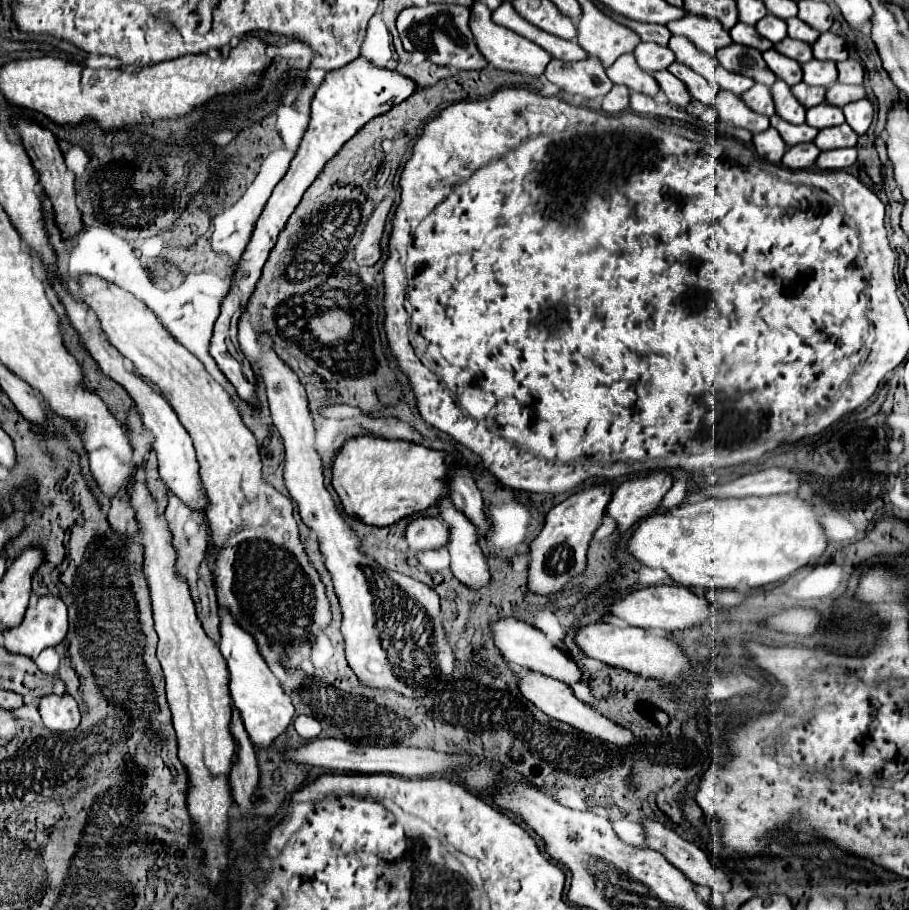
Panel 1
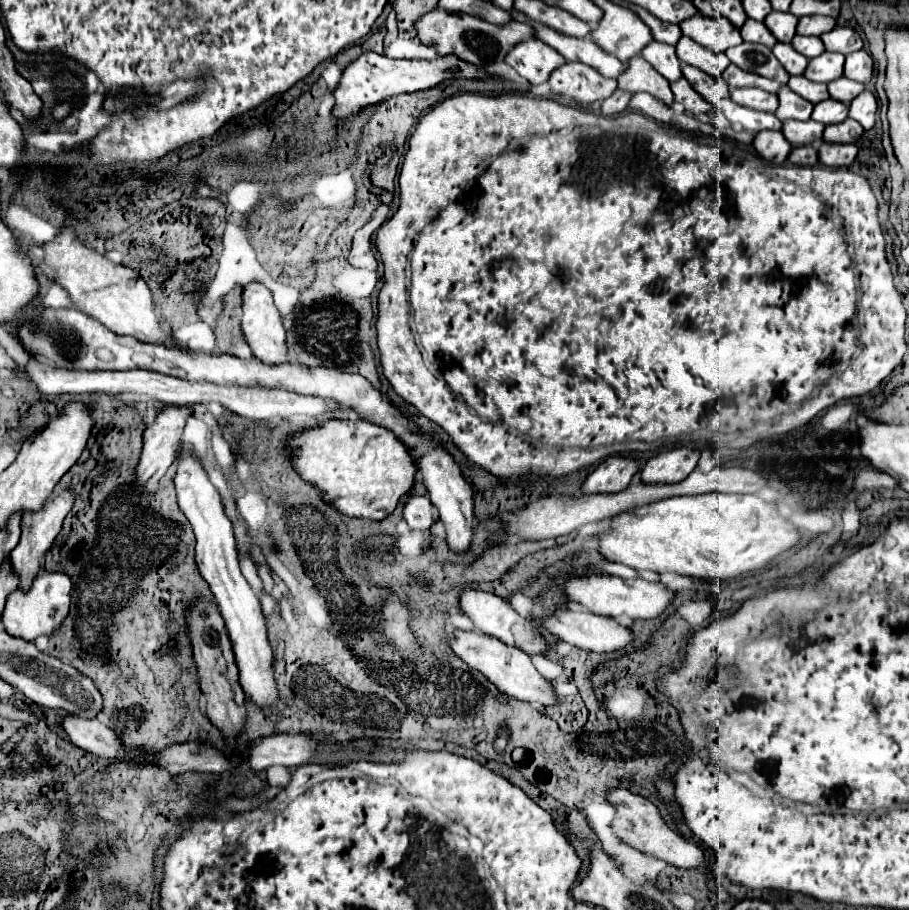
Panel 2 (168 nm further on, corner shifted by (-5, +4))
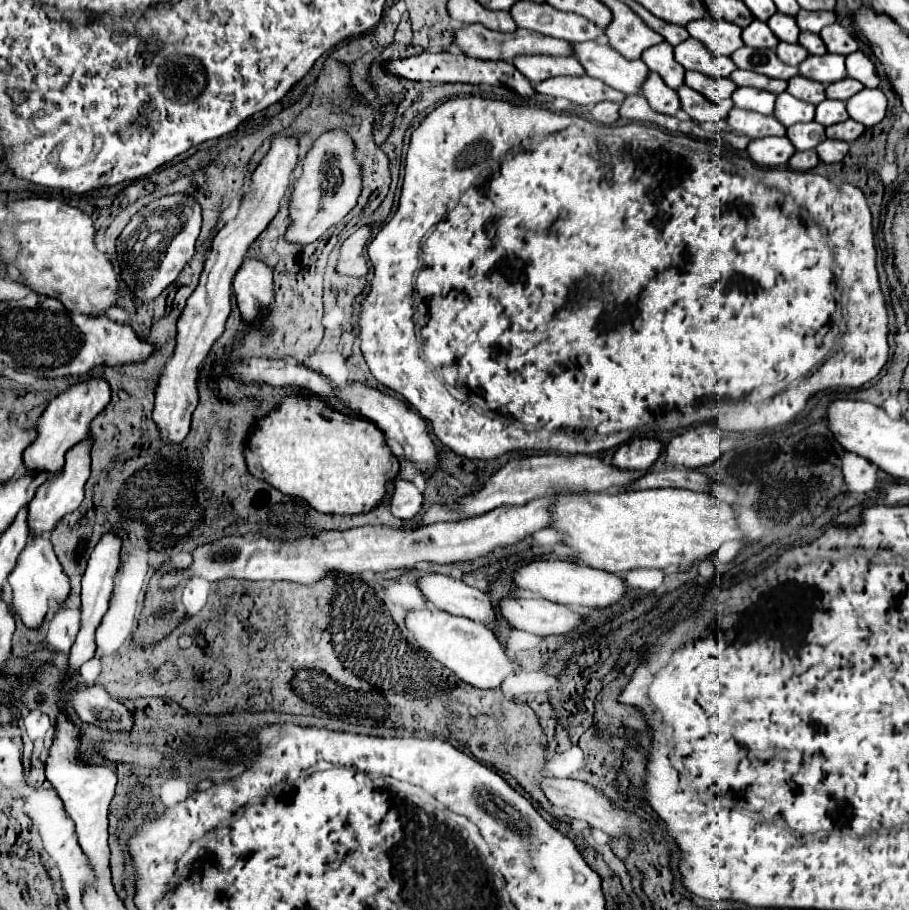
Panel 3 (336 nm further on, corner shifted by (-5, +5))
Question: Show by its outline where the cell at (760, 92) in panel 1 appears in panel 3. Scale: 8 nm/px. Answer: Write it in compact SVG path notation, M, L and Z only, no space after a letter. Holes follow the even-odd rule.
M738 87L732 93L732 101L740 109L750 109L750 111L756 111L762 115L772 115L776 95L768 93L768 91L754 89L754 87Z

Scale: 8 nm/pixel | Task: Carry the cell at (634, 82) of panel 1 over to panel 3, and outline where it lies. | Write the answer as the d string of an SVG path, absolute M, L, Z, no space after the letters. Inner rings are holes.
M648 73L646 81L642 83L642 95L650 101L652 109L658 109L658 113L666 113L666 115L674 115L680 107L680 99L676 95L674 89L670 89L662 77L658 77L658 73Z

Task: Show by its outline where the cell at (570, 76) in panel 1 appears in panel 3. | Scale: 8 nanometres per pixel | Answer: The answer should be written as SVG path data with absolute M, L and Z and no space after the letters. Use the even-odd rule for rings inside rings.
M578 75L578 77L550 77L538 85L534 85L538 93L552 95L552 97L566 97L572 103L578 105L596 105L600 101L618 101L622 103L626 95L610 85L606 85L600 79L594 79L590 75Z

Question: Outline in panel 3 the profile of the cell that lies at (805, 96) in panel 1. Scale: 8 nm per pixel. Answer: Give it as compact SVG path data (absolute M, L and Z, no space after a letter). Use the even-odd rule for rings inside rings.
M796 75L788 81L788 93L794 95L796 99L802 99L806 103L812 103L812 105L818 105L822 99L826 99L826 85L824 83L818 83L818 81L812 81L812 79L806 79L802 75Z

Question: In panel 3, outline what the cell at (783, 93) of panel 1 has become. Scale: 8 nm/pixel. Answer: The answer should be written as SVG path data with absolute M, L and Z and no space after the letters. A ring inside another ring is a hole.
M780 93L776 97L776 107L774 107L774 117L784 125L790 127L798 121L812 121L814 119L814 105L800 101L796 97L792 97L790 93Z

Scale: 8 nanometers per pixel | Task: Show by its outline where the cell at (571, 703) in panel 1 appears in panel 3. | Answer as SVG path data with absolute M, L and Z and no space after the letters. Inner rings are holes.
M420 609L406 615L406 627L434 659L454 671L462 681L478 689L498 689L508 675L512 675L514 661L506 655L504 643L486 625L466 617L454 617L440 609Z

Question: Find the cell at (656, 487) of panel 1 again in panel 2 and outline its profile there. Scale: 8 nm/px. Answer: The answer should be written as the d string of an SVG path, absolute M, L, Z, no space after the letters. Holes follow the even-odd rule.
M676 446L672 450L662 450L650 458L642 470L640 478L646 484L672 484L684 480L698 464L700 452L688 446Z

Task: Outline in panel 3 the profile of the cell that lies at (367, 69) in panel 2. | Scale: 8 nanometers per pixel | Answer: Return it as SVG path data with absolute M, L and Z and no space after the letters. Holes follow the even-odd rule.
M420 53L414 57L406 57L406 59L392 59L384 63L384 71L388 75L400 77L400 79L408 79L408 81L428 81L432 85L440 85L440 83L486 83L486 85L498 85L498 87L508 87L524 97L530 97L534 93L530 81L526 81L526 77L522 77L522 73L518 73L514 69L512 63L508 61L482 61L482 59L474 59L468 55L454 55L454 53Z

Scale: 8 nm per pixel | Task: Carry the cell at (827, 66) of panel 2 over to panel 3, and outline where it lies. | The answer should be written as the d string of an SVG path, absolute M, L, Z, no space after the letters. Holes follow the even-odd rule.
M824 53L820 57L810 55L800 63L800 75L810 77L812 81L820 81L820 83L836 83L842 77L846 77L846 69L844 69L844 57L842 55L834 55L834 53Z

